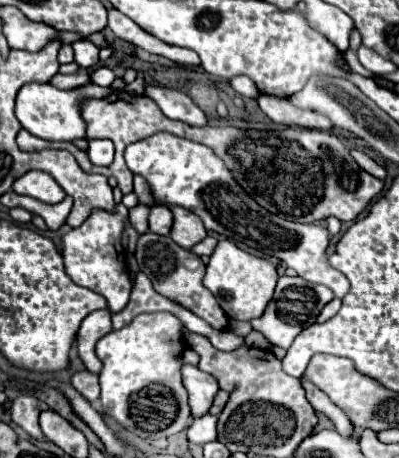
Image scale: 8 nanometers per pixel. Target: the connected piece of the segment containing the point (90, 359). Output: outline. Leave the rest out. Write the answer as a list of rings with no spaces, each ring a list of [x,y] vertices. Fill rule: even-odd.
[[[93,311],[89,313],[89,317],[81,323],[79,333],[77,333],[77,349],[79,349],[79,357],[85,363],[85,367],[91,373],[99,373],[103,363],[101,359],[95,355],[95,343],[107,335],[111,331],[111,313],[109,311]]]

